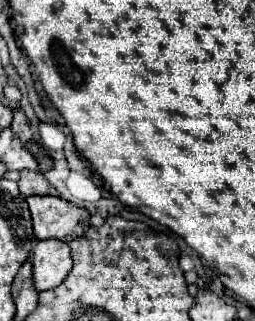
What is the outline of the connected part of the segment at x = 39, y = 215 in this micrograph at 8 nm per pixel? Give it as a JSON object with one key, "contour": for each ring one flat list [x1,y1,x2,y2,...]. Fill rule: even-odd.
{"contour":[[29,196,27,204,37,240,55,238,69,244,75,238,81,238,91,226,91,214,85,208,73,206,59,196]]}

